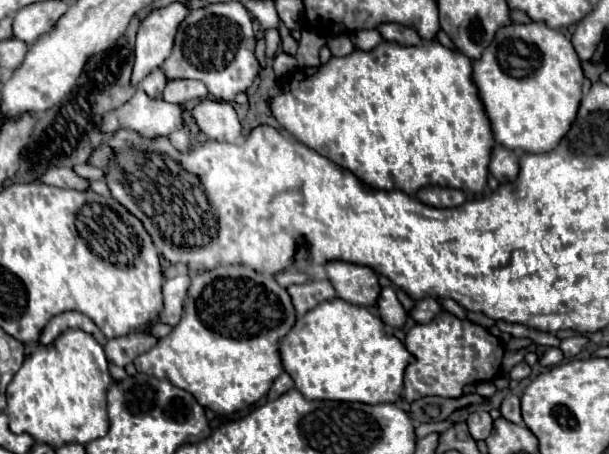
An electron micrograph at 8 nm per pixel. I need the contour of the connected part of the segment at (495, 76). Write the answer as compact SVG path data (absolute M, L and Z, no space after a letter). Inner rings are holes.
M546 23L506 25L482 59L474 61L474 83L492 121L494 139L506 149L546 153L568 133L582 99L582 65L572 43Z

